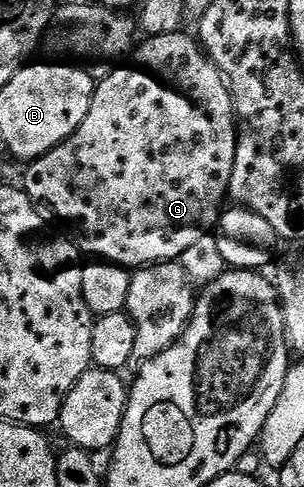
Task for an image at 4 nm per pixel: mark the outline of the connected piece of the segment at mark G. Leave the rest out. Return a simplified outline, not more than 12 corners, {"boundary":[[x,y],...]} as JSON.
{"boundary":[[147,37],[21,171],[83,255],[173,262],[224,213],[238,116]]}

